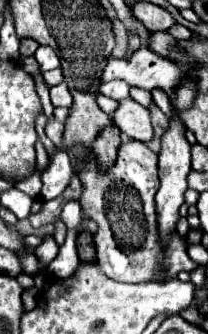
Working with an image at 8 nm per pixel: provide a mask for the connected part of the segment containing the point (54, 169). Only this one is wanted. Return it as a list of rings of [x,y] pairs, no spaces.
[[[42,136],[40,140],[44,142],[44,146],[50,154],[50,166],[42,174],[44,186],[42,186],[40,196],[42,196],[42,200],[52,200],[68,188],[70,178],[72,178],[72,164],[70,164],[68,154],[66,152],[56,152],[54,144],[48,142],[46,136]]]

